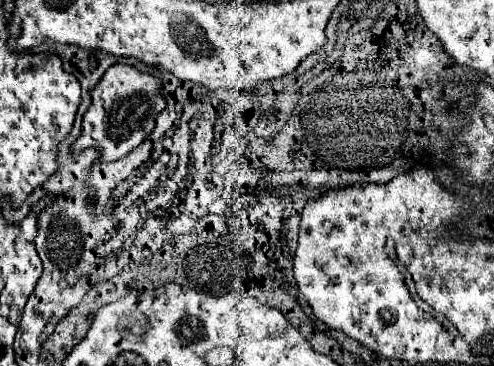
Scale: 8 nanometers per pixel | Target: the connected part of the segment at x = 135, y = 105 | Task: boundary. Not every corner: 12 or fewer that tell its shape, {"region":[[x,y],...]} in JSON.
{"region":[[112,65],[72,151],[98,163],[148,139],[166,107],[160,81]]}

